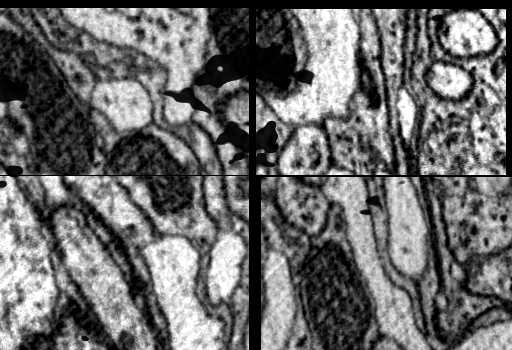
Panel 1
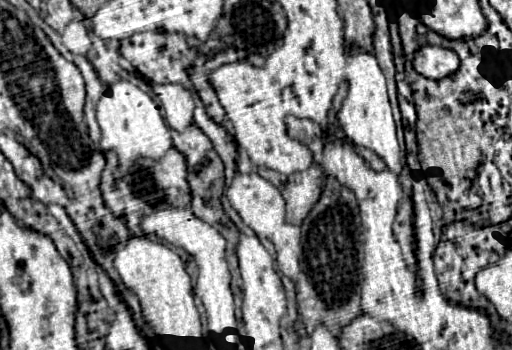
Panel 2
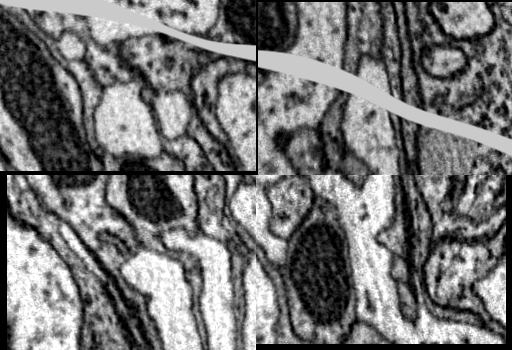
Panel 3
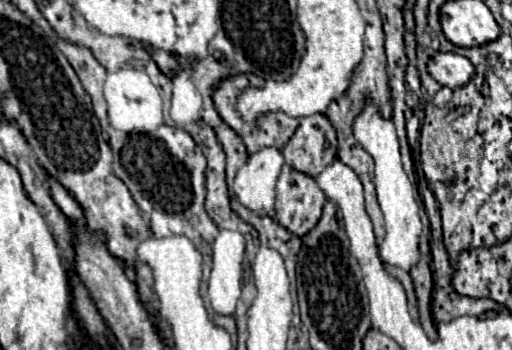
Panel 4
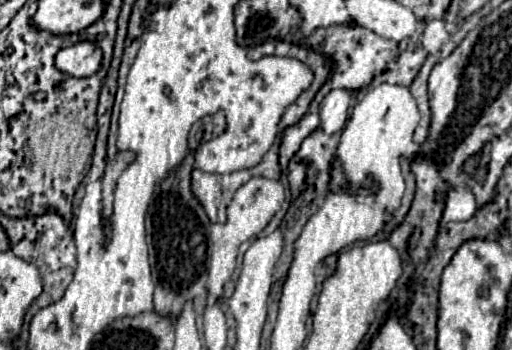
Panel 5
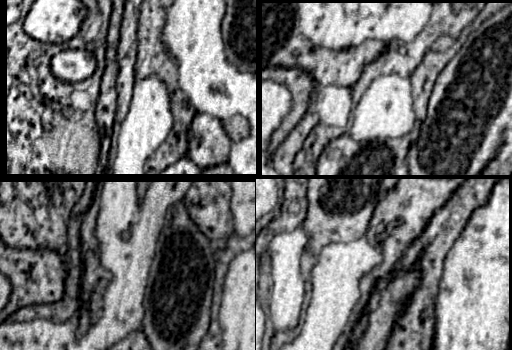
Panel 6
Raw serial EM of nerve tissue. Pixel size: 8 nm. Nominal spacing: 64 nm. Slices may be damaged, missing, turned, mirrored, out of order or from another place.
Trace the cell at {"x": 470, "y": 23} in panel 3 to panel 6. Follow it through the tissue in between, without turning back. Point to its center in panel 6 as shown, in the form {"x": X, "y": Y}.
{"x": 55, "y": 17}

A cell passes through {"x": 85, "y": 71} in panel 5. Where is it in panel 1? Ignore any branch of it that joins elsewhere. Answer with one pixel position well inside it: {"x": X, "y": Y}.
{"x": 451, "y": 81}

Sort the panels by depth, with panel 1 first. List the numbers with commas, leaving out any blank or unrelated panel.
1, 4, 6, 3, 2, 5

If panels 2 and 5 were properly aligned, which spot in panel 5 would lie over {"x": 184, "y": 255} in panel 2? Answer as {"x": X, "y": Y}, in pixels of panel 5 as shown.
{"x": 327, "y": 255}

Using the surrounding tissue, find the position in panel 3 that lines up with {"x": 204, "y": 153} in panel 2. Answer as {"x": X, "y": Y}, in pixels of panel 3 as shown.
{"x": 197, "y": 164}

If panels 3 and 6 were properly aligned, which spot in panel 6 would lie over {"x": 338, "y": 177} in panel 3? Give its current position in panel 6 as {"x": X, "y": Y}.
{"x": 169, "y": 168}

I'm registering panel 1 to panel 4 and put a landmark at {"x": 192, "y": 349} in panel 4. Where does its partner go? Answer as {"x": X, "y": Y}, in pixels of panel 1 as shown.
{"x": 185, "y": 349}

